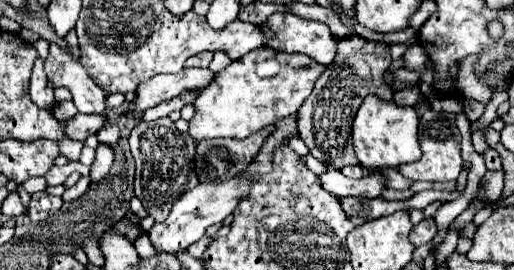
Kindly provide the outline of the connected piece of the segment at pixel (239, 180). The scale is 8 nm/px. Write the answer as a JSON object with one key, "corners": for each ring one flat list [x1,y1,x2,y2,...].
{"corners":[[297,113,279,119,277,123,273,123,273,127,275,129,267,135,267,141,263,143,263,147,259,149,259,153,255,155,251,165,239,177,233,177,231,181,223,181,223,183,199,183,197,187,189,189,181,199,177,199,173,203,169,217,163,223,155,223,153,229,149,231,149,239,157,247,157,251,177,253,179,249,187,249,191,243,199,241,205,235,205,229,209,225,221,223,227,215,233,213,233,209,239,205,239,201,243,197,247,197,247,189,251,189,251,181,255,181,257,177,263,177,263,173,271,171,271,157,275,155,275,149,289,143,289,139,297,135]]}

